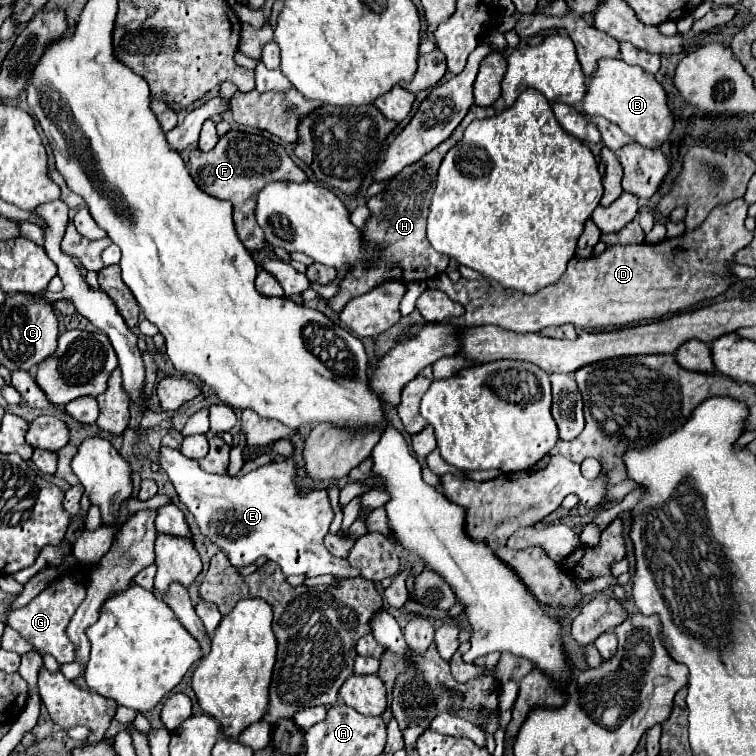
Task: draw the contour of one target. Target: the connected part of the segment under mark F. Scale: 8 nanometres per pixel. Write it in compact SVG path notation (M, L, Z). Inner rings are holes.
M229 130L225 136L219 138L217 146L211 152L201 152L201 150L191 150L189 154L189 172L195 180L195 184L209 196L219 198L219 200L229 200L233 204L233 220L237 234L245 248L249 252L259 252L265 246L265 238L261 232L261 226L255 220L255 208L257 208L257 192L265 188L265 184L279 180L279 182L305 182L307 176L305 172L287 156L283 146L255 146L251 152L251 140L245 136L245 132ZM245 156L255 156L253 162L245 162Z

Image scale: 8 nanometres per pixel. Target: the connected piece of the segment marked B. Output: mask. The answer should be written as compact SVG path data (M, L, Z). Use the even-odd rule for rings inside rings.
M605 58L589 82L583 110L589 116L603 116L617 124L627 136L647 148L659 148L673 132L675 118L667 104L667 94L655 76L647 74L639 66L629 66L619 58Z

